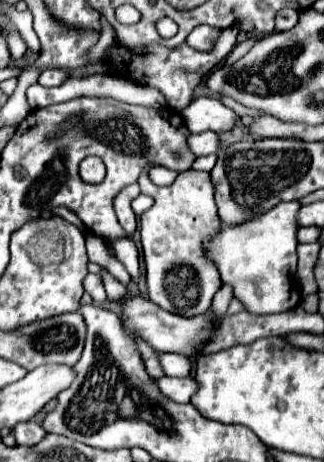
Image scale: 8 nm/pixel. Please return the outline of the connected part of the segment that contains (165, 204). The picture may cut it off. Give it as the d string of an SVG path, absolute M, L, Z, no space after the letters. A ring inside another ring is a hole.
M149 163L139 177L141 193L151 195L155 199L155 205L141 215L141 245L143 245L145 267L147 267L147 295L155 305L159 305L165 311L171 311L181 317L197 317L209 311L211 299L221 287L217 269L213 267L213 263L209 263L203 257L203 251L201 251L201 243L205 239L211 239L211 235L217 231L221 223L215 201L213 201L213 183L209 179L209 173L205 171L185 171L185 173L179 173L171 185L157 187L149 179L151 167L153 163Z

